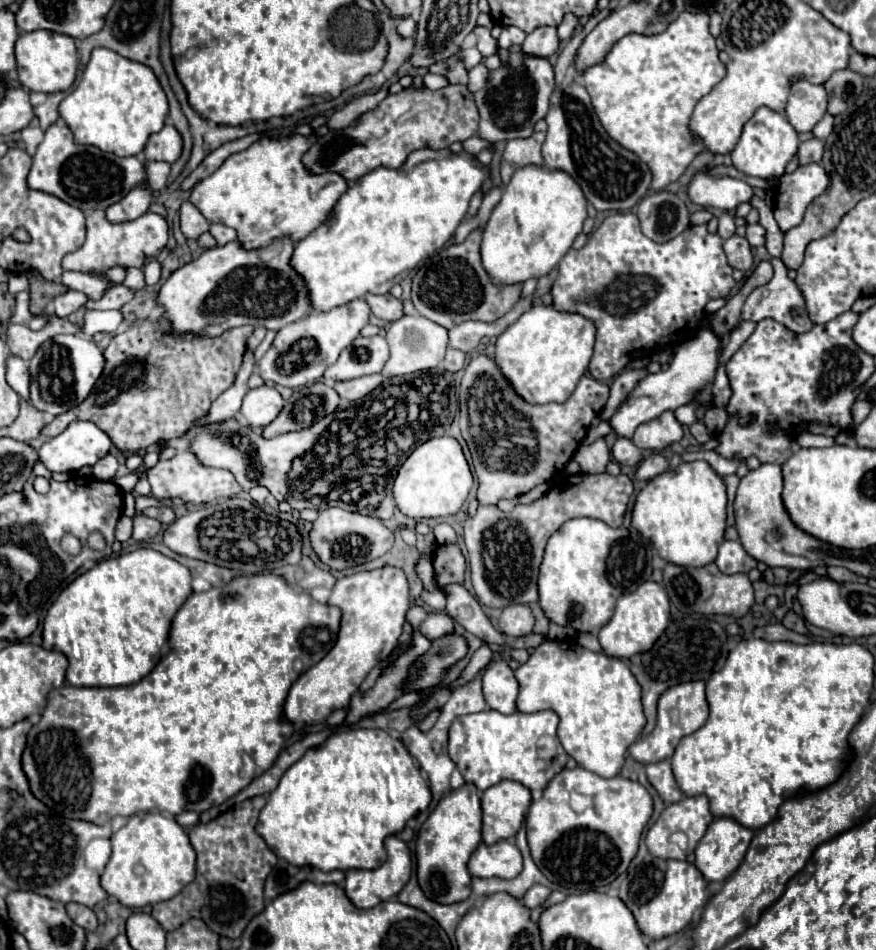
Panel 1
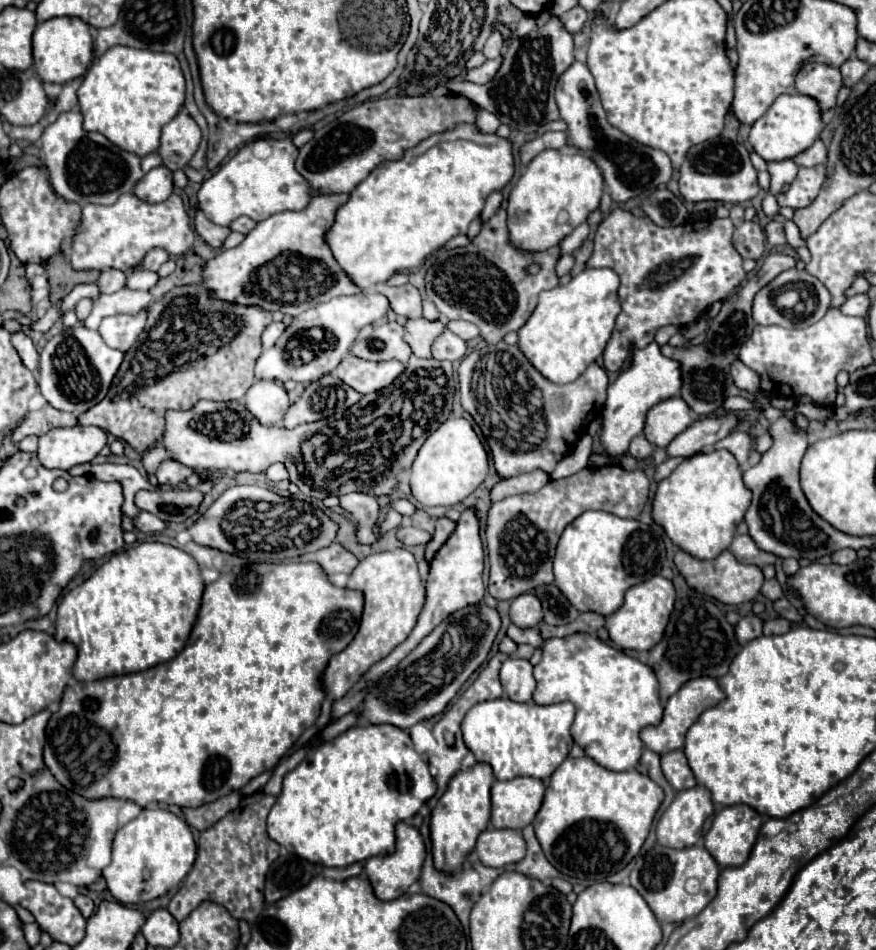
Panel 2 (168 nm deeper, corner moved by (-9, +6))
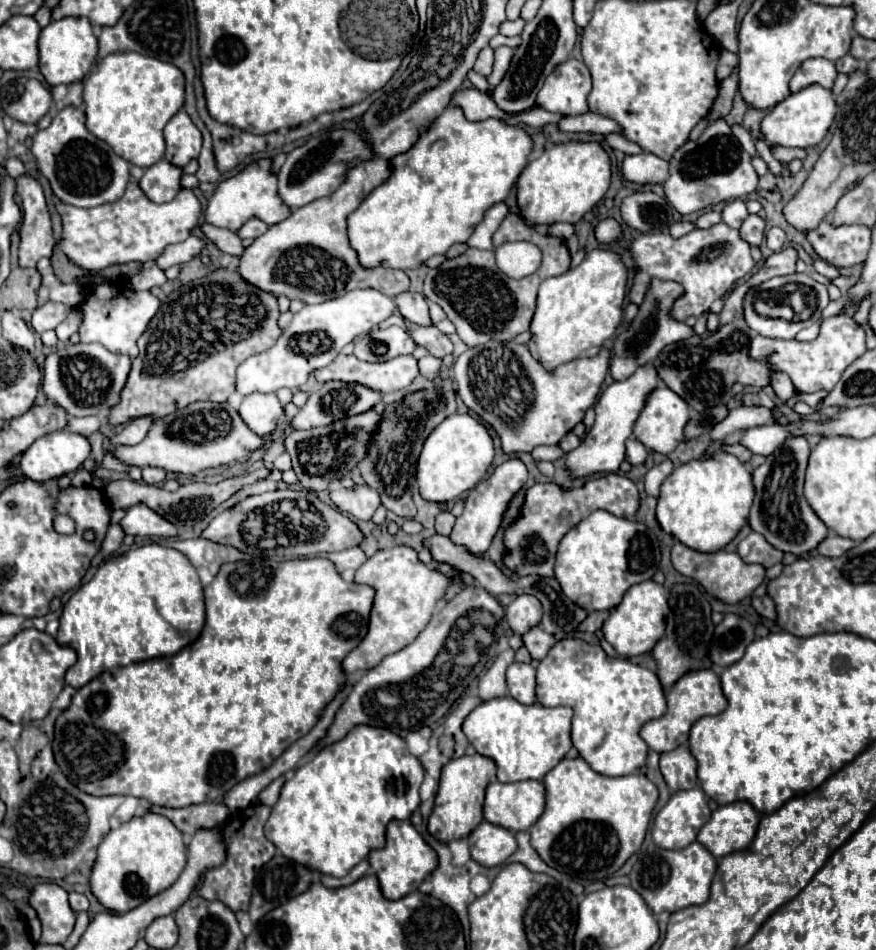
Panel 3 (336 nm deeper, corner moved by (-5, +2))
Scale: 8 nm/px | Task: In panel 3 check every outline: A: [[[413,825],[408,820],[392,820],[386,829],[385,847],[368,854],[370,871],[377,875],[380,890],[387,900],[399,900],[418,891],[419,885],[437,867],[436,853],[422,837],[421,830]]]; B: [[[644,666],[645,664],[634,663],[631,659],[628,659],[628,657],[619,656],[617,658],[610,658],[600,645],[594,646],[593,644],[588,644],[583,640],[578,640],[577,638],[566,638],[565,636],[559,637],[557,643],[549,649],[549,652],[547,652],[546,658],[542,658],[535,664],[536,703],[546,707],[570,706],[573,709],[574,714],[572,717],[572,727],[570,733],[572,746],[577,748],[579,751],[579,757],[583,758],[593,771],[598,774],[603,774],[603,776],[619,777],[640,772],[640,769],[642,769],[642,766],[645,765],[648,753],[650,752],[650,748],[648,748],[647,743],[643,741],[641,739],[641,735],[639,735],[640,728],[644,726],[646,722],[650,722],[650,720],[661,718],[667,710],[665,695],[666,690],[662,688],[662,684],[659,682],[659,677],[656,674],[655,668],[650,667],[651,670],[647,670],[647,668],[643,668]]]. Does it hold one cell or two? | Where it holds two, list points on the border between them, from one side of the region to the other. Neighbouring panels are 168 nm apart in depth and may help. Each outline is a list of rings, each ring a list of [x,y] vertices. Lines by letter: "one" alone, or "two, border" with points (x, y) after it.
A: one
B: one

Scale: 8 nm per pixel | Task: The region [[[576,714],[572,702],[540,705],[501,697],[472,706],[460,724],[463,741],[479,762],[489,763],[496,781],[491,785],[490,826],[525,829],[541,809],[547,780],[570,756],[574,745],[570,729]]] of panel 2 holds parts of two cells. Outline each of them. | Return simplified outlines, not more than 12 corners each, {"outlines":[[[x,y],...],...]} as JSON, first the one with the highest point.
{"outlines":[[[572,702],[472,706],[463,741],[496,781],[550,779]],[[518,777],[491,785],[490,826],[525,829],[547,782]]]}

